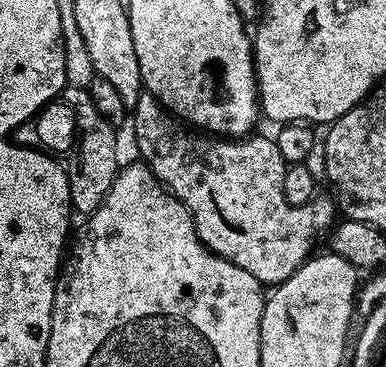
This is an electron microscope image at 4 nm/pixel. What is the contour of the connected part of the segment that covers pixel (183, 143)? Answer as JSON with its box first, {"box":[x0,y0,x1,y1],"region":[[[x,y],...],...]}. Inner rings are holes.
{"box":[131,91,339,286],"region":[[[142,91],[139,102],[131,109],[131,116],[133,116],[133,140],[137,143],[137,152],[142,161],[148,164],[149,169],[157,175],[158,181],[168,191],[172,192],[177,199],[182,200],[189,208],[189,213],[193,216],[193,224],[197,228],[197,238],[210,248],[216,256],[226,256],[231,262],[235,262],[235,266],[239,266],[243,270],[247,270],[247,274],[251,274],[263,286],[276,286],[281,284],[287,278],[291,278],[291,274],[295,274],[295,270],[299,270],[299,266],[304,264],[306,260],[314,255],[315,249],[313,247],[317,244],[317,239],[321,235],[324,237],[326,233],[334,227],[335,221],[339,216],[339,209],[328,195],[318,195],[309,204],[303,206],[291,206],[287,202],[287,198],[283,198],[283,174],[287,167],[283,154],[279,154],[279,150],[275,147],[274,141],[269,140],[265,136],[257,136],[258,134],[250,135],[248,138],[214,138],[209,134],[202,134],[197,130],[190,130],[185,121],[178,120],[173,113],[161,107],[157,103],[157,99],[150,94],[150,92]]]}

